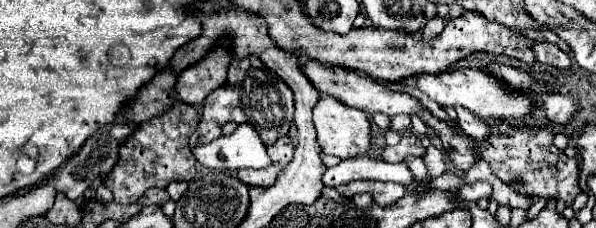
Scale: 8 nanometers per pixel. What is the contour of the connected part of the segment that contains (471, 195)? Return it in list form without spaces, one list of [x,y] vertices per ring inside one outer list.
[[[476,182],[472,186],[462,186],[460,188],[460,196],[464,196],[464,200],[480,200],[480,198],[490,198],[492,196],[492,186],[488,182]]]

